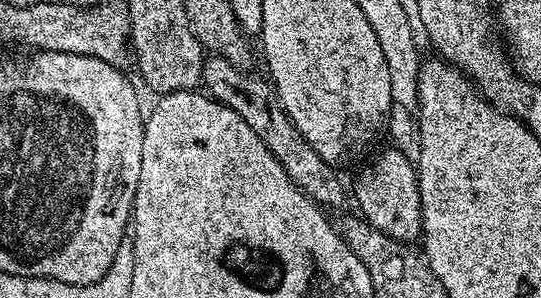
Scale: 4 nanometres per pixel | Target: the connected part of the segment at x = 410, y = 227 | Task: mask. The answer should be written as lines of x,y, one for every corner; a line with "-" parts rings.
388,148
379,154
359,174
355,182
355,202
363,221
373,228
385,232
398,242
415,244
423,233
421,216
421,192
419,191
419,172
414,161
403,155
399,149

